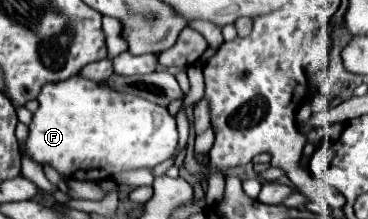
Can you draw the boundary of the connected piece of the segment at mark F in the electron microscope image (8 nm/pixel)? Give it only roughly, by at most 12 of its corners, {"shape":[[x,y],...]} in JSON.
{"shape":[[80,74],[46,84],[26,152],[72,180],[178,152],[166,108]]}

